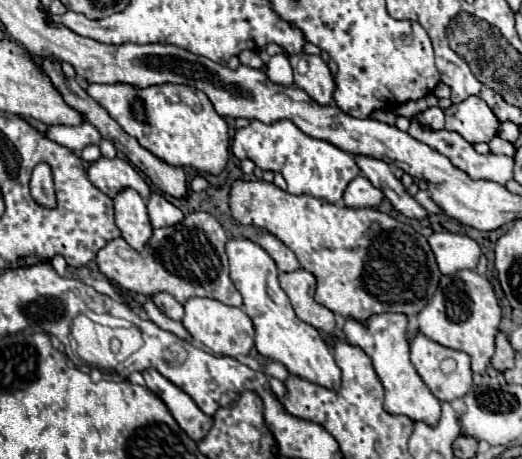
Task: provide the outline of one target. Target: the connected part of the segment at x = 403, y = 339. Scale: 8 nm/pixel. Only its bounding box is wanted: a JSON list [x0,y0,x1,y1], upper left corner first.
[344,314,440,426]

